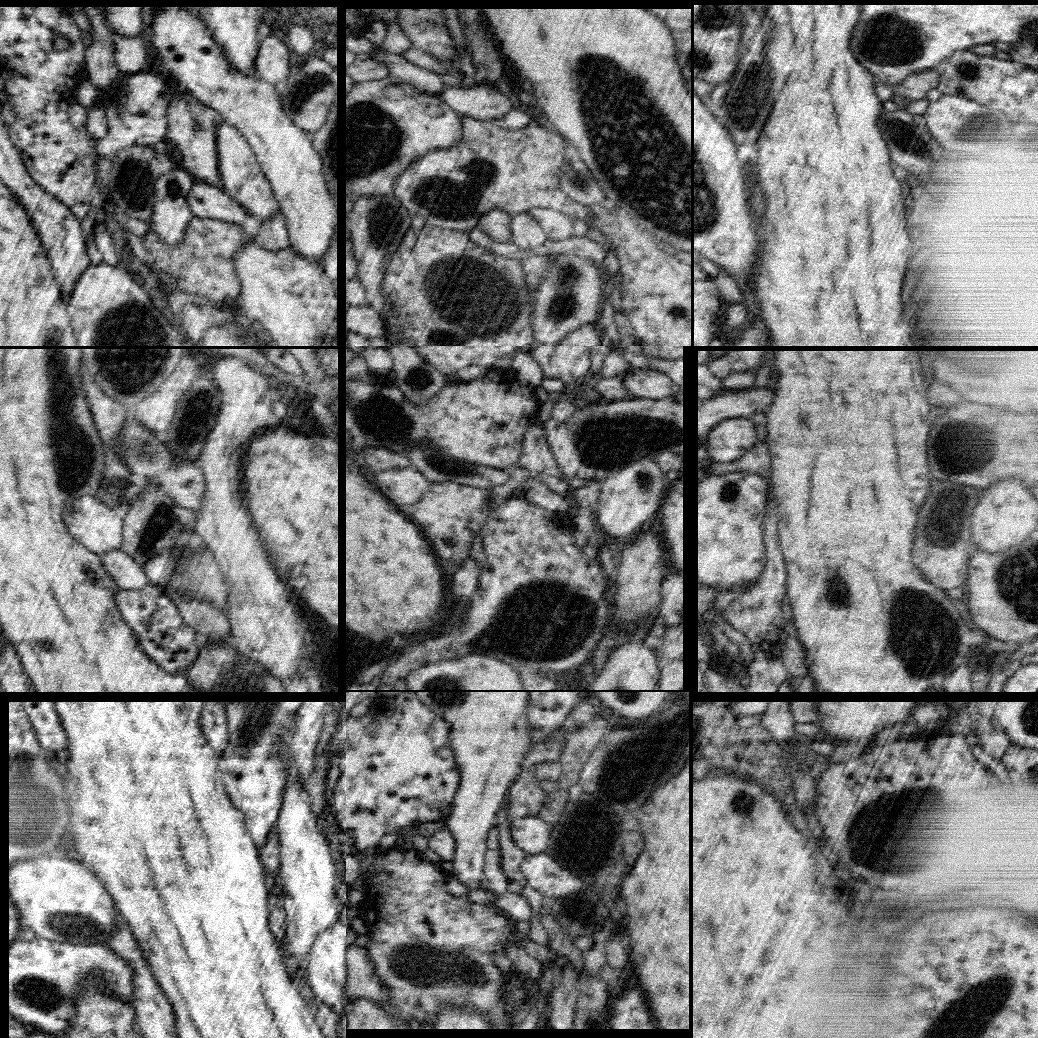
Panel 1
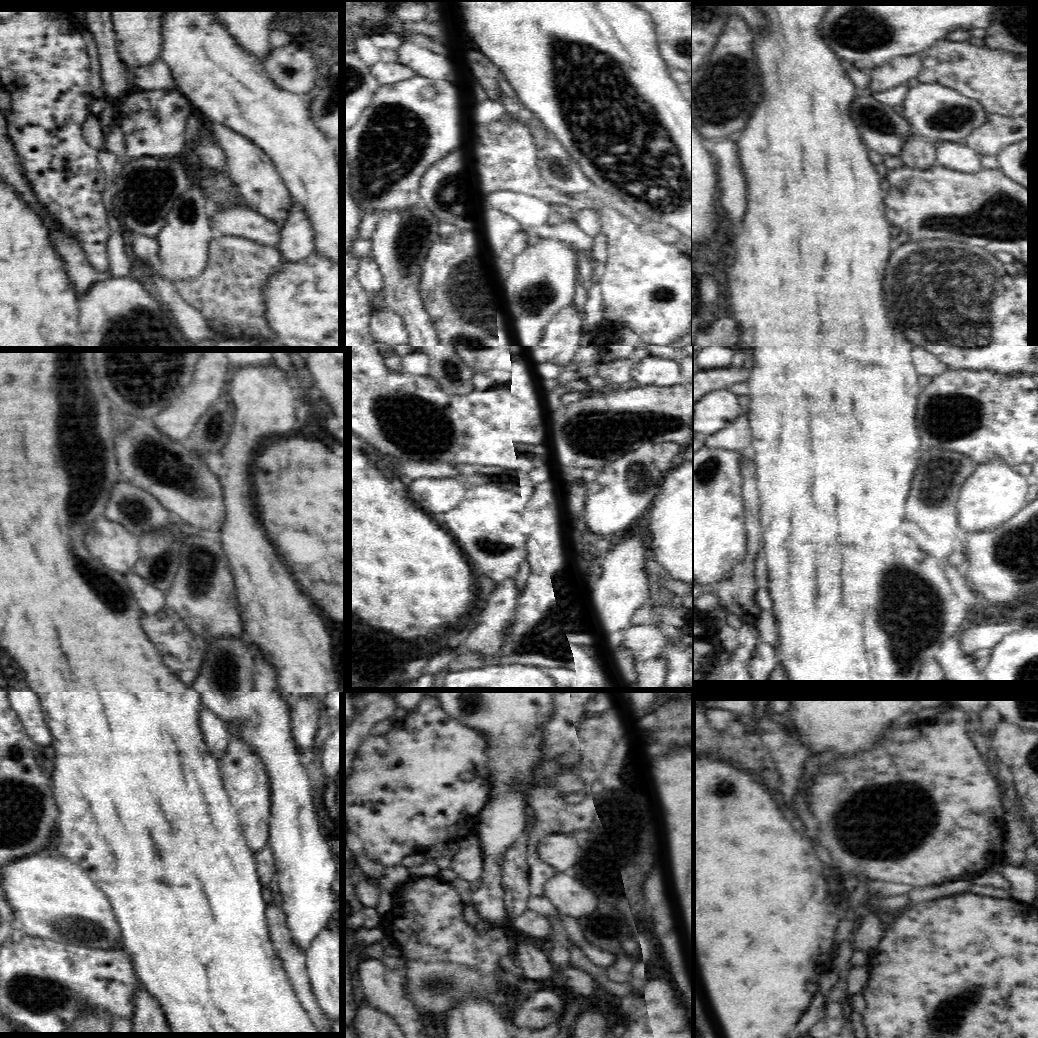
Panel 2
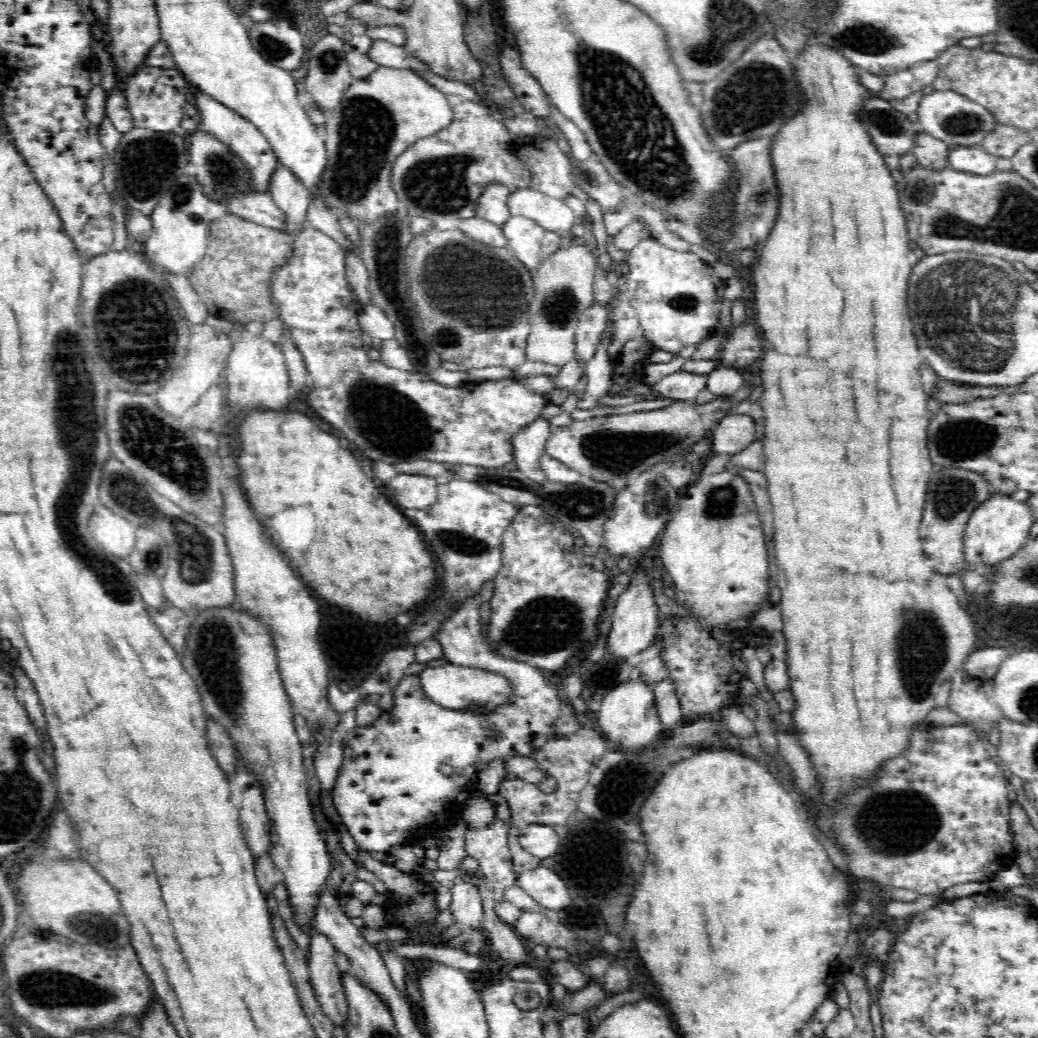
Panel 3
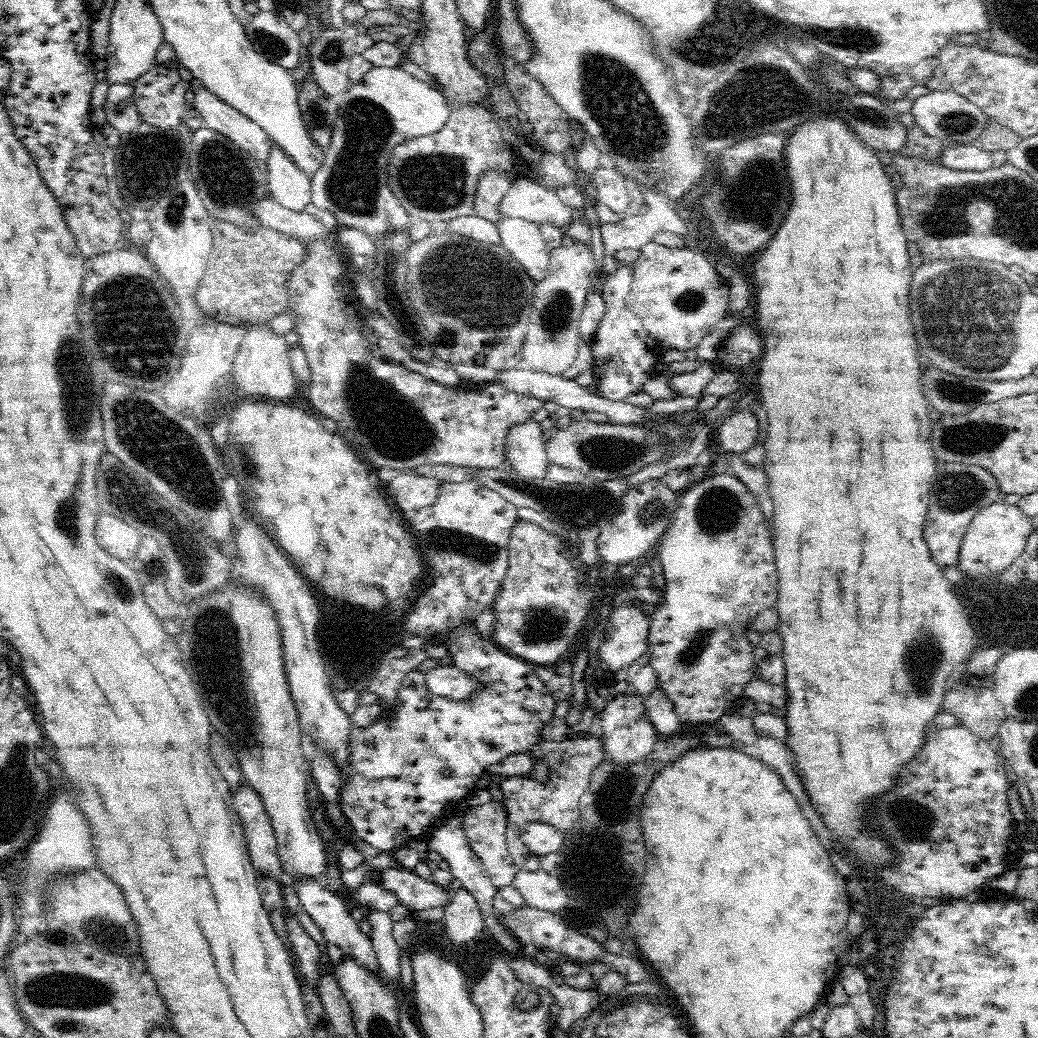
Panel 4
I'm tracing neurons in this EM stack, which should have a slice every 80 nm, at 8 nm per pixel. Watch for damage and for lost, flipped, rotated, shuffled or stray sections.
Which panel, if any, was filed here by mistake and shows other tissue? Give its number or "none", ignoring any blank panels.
none

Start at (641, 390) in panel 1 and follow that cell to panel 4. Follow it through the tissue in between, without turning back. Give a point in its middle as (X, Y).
(691, 384)

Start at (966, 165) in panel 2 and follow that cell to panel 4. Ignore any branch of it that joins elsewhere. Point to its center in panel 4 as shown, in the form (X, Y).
(967, 158)

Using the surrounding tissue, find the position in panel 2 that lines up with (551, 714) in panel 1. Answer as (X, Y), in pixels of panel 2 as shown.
(577, 702)

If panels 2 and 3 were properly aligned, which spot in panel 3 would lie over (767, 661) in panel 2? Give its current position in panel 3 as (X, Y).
(783, 683)

